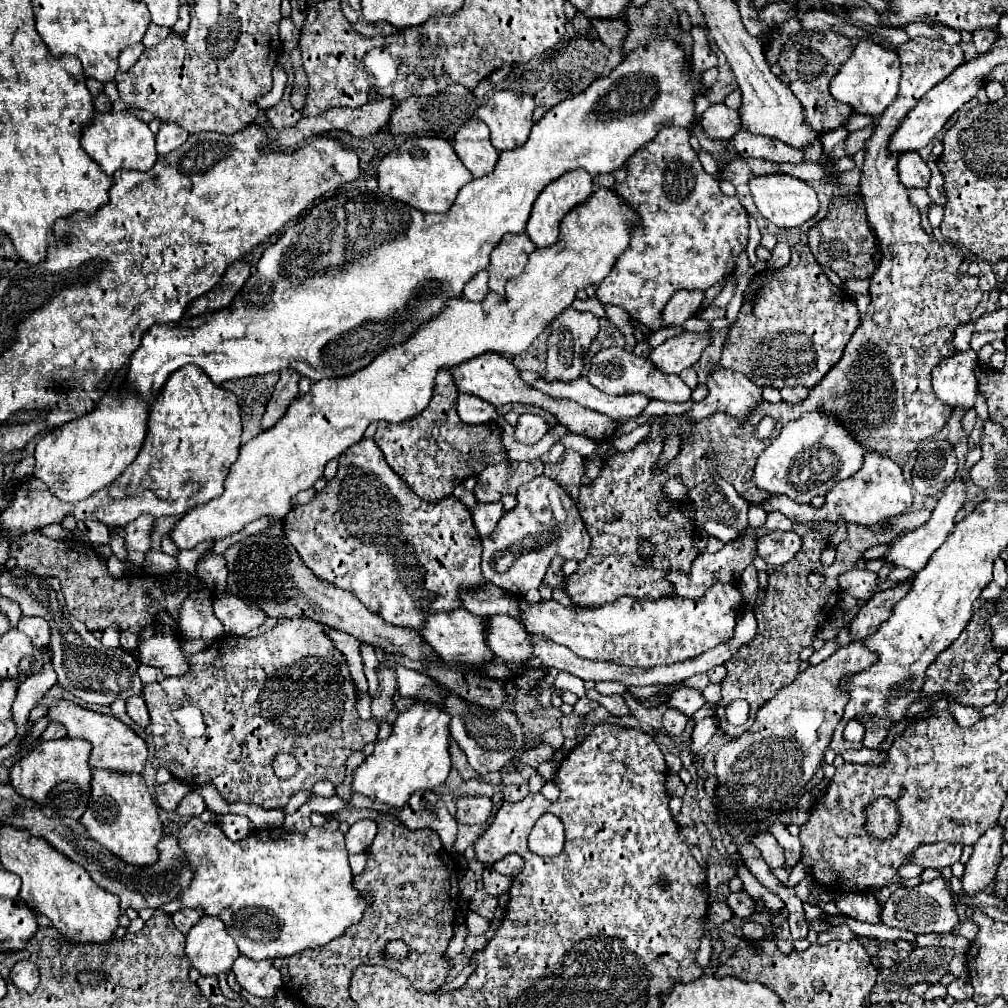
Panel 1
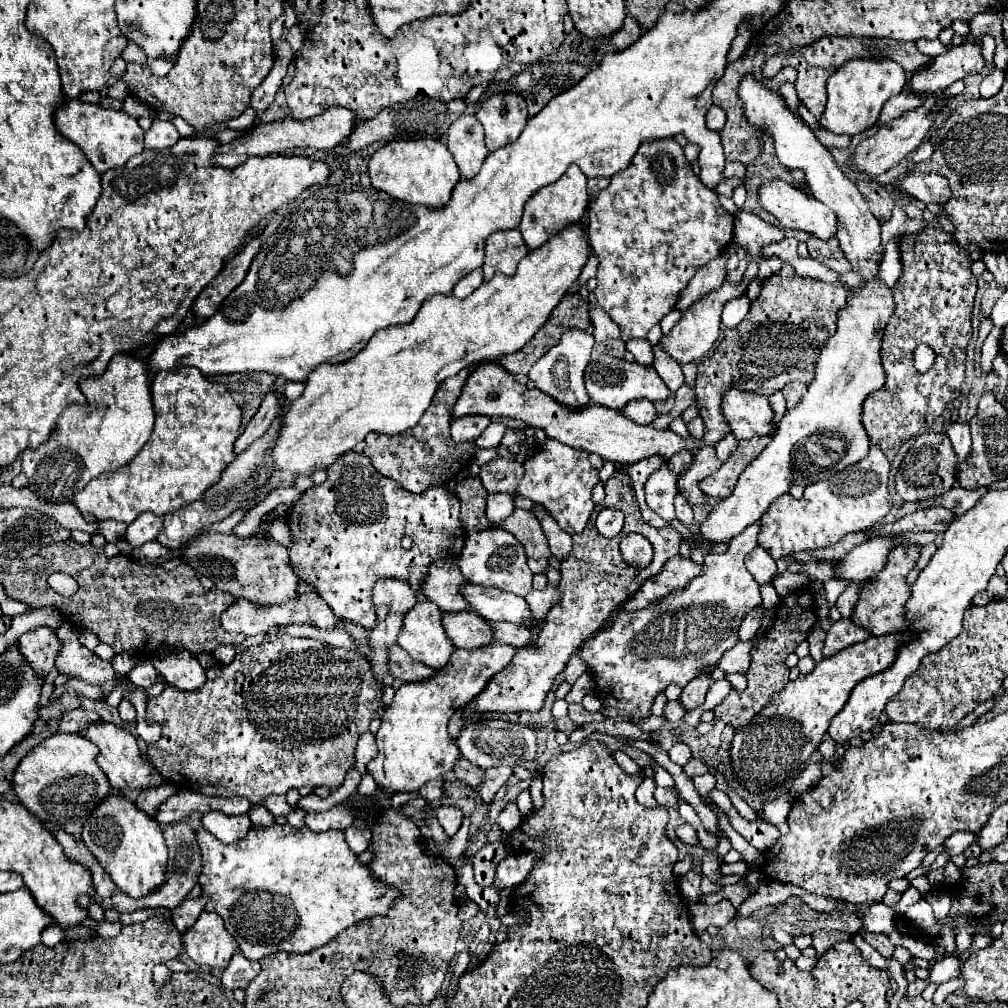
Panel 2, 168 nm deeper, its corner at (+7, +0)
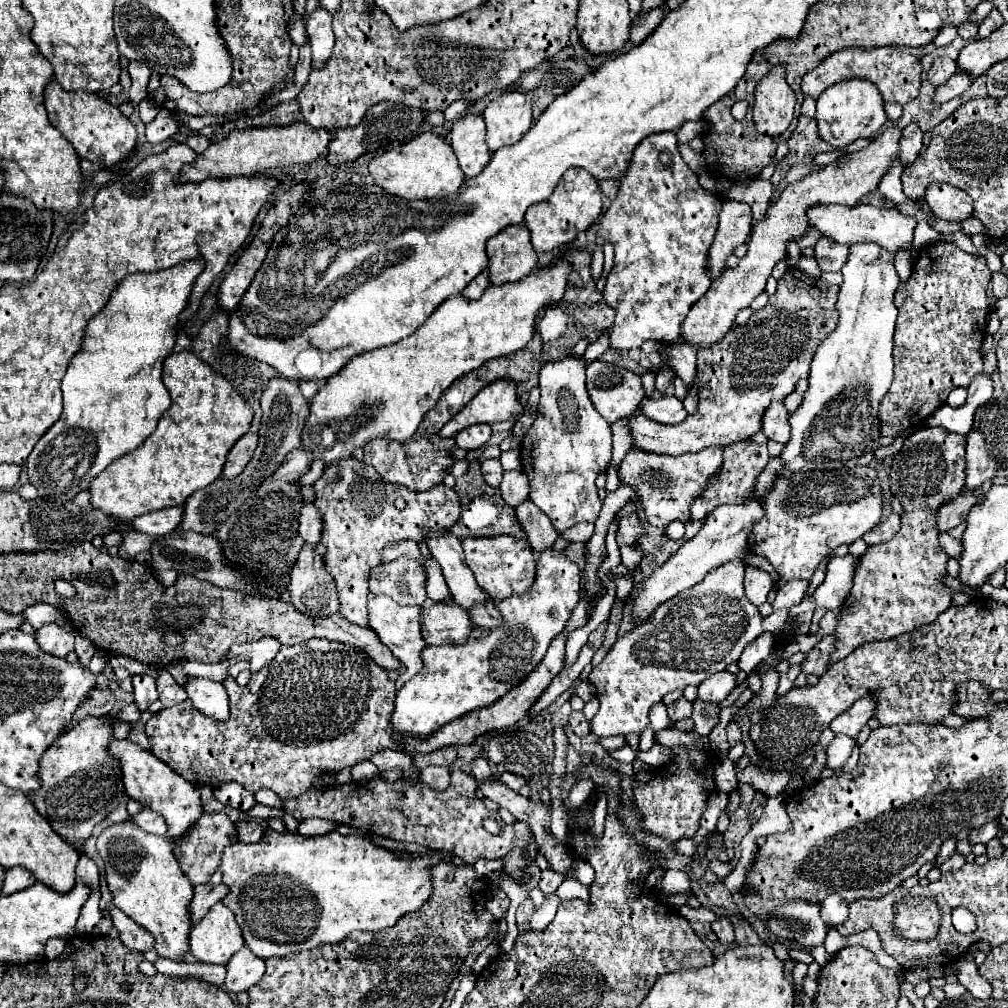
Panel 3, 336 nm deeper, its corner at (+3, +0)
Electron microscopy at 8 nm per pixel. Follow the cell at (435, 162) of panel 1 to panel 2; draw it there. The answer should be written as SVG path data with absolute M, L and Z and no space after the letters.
M418 138L418 140L400 140L388 142L386 146L378 148L370 162L368 174L372 186L410 204L422 204L428 208L442 208L448 204L452 188L460 180L458 166L448 152L448 148L436 138Z

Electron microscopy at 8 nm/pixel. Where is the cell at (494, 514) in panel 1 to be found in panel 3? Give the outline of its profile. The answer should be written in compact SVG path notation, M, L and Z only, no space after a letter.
M512 470L504 474L504 480L500 484L500 492L502 492L502 500L510 506L518 506L520 502L524 502L524 498L528 498L528 478L522 470Z

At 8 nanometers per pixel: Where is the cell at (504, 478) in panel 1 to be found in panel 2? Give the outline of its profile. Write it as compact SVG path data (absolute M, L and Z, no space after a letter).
M492 458L488 464L482 466L480 472L480 480L490 494L494 492L516 494L516 486L522 476L524 476L524 466L510 458Z

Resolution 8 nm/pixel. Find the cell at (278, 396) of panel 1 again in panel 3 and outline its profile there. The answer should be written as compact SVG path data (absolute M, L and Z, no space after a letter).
M250 432L244 434L244 436L234 444L234 448L230 450L228 462L226 462L224 470L222 470L222 476L224 476L224 478L234 478L234 476L242 474L244 466L246 466L246 464L250 462L250 458L252 458L256 446L258 446L258 434L254 434L254 436L250 436Z

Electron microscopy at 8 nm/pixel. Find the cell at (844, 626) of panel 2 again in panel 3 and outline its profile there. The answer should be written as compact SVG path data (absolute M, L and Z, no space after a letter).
M834 634L824 636L824 638L806 654L806 660L802 662L802 672L822 676L822 674L828 670L828 660L830 660L832 652L836 650L834 646L836 646L836 636L834 636Z

